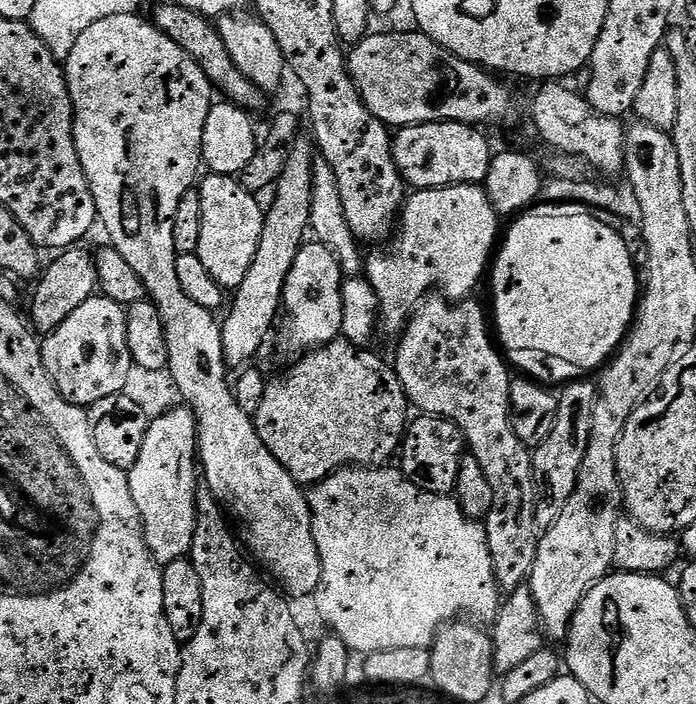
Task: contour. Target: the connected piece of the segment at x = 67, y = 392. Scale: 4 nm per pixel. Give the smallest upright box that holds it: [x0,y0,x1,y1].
[40,294,134,406]

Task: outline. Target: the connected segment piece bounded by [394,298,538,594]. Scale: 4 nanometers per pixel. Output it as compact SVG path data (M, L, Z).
M439 298L433 304L424 302L409 315L404 331L396 348L394 376L402 382L408 403L417 413L426 416L441 416L454 422L464 435L470 454L478 458L478 466L486 474L492 491L492 508L486 517L486 542L496 575L496 587L501 593L513 592L521 587L532 575L538 528L536 532L536 472L532 469L532 452L528 445L514 434L512 429L512 381L513 373L508 373L509 361L494 339L490 320L484 317L484 308L476 298L464 298L459 302L449 302Z

